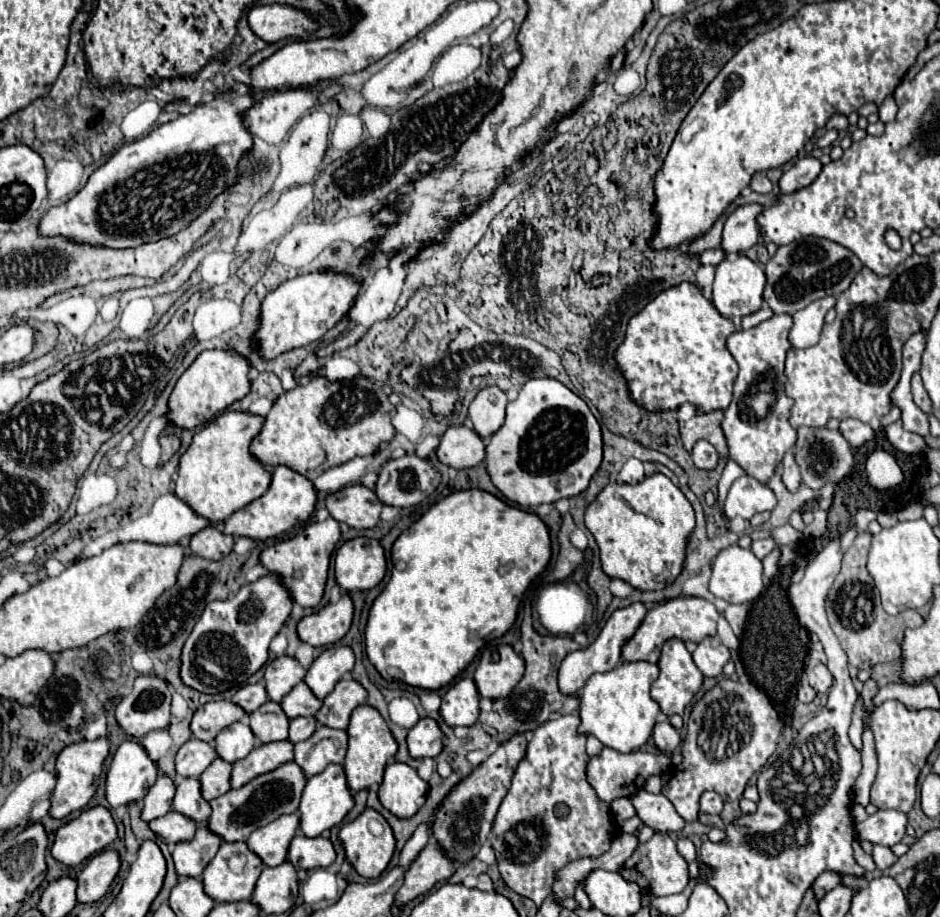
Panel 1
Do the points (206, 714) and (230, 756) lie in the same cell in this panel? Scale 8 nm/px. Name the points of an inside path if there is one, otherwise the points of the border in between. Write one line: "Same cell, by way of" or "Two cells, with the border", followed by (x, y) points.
Two cells, with the border (213, 744), (215, 737), (217, 737), (217, 735), (223, 729), (225, 729), (225, 727), (228, 727), (229, 725), (236, 723), (237, 721), (247, 719)

